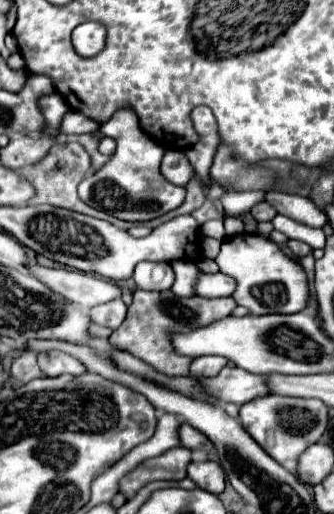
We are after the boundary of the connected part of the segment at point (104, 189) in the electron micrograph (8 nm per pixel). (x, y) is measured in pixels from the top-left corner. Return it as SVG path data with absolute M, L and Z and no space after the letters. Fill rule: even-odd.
M118 110L108 122L100 126L100 132L106 136L116 138L116 152L112 154L110 162L104 164L96 174L90 176L90 206L96 210L108 210L108 214L130 220L130 222L144 222L154 220L184 202L186 190L168 182L160 174L160 160L164 156L164 148L150 138L146 132L140 130L138 118L132 110Z

